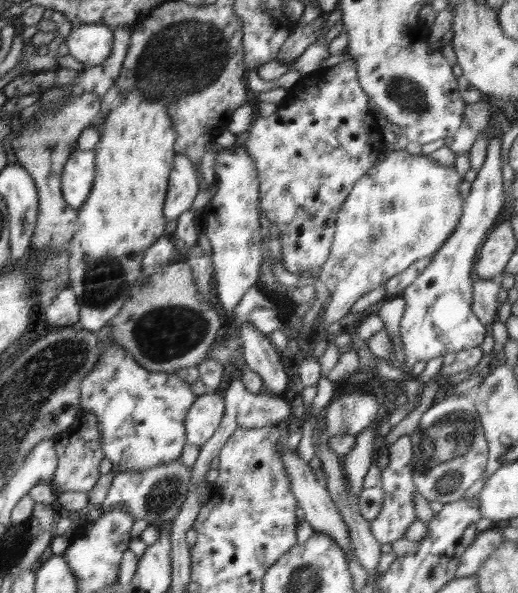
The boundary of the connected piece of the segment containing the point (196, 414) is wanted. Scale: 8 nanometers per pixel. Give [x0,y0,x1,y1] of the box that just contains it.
[185,392,224,447]

